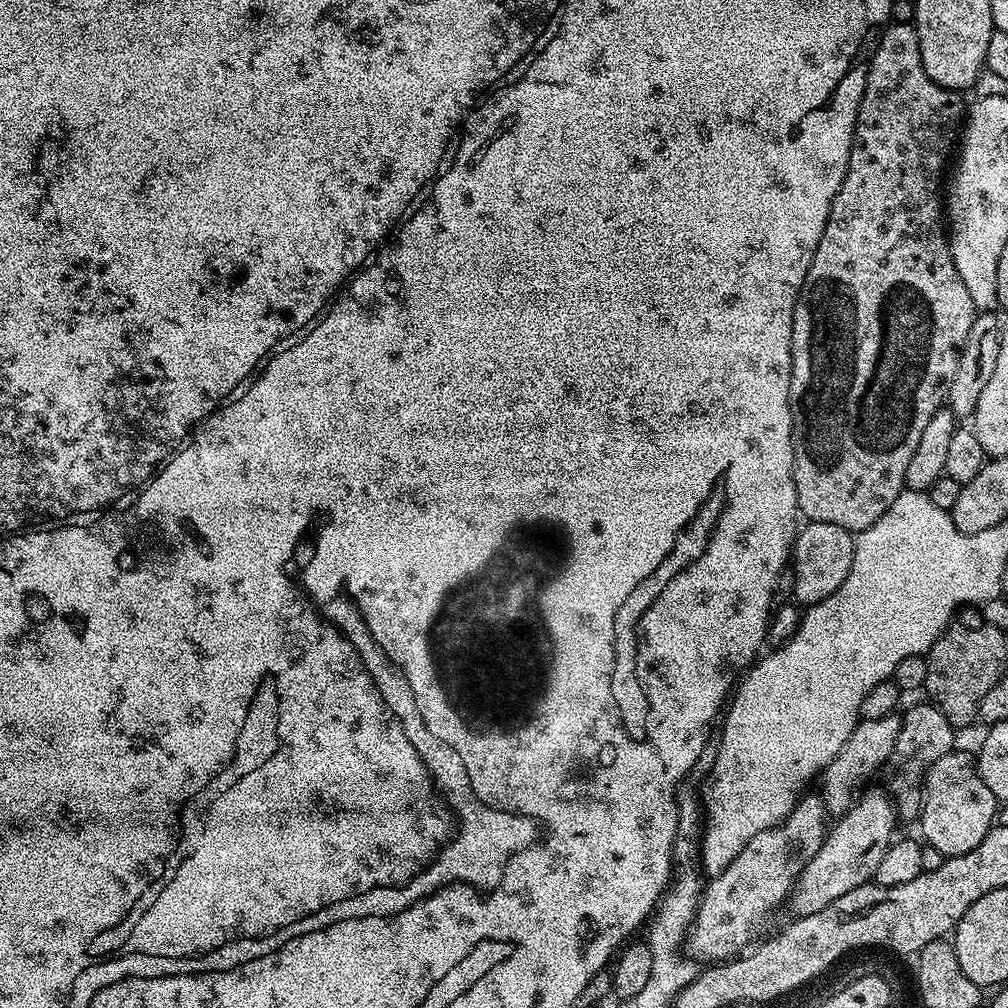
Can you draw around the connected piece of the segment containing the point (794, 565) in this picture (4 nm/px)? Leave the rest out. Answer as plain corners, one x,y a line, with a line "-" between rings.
830,522
805,523
796,533
790,557
790,567
796,575
793,588
795,603
811,606
830,598
830,594
846,582
846,574
850,574
850,566
854,562
855,549
853,533
842,530
842,526
830,526

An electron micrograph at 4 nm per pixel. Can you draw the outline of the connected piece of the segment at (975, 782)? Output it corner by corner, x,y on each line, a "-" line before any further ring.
953,750
942,754
938,762
928,767
923,789
924,805
920,807
918,825
924,831
927,847
938,850
945,858
974,850
993,828
998,801
990,786
982,782
973,753

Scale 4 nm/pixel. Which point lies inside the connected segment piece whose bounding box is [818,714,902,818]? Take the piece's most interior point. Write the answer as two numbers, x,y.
869,748

